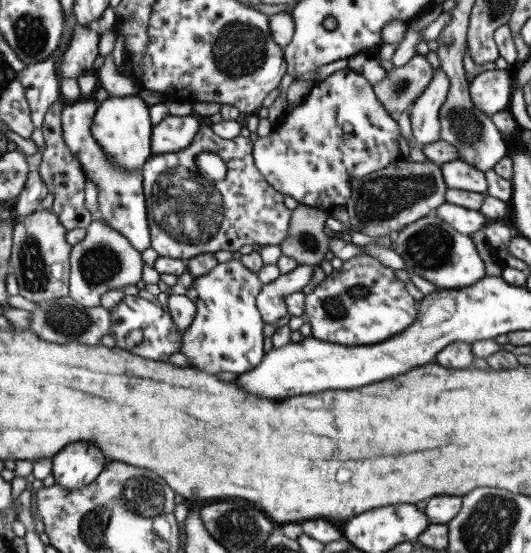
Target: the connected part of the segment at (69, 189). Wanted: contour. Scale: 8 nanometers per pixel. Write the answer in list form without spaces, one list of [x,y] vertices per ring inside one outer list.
[[[55,101],[44,114],[40,129],[44,139],[44,148],[41,152],[41,163],[37,167],[37,174],[46,187],[46,193],[53,195],[52,211],[59,220],[59,223],[69,231],[77,227],[86,228],[94,218],[84,206],[84,173],[79,166],[75,156],[67,149],[62,138],[62,129],[60,128],[60,114],[64,105]]]

